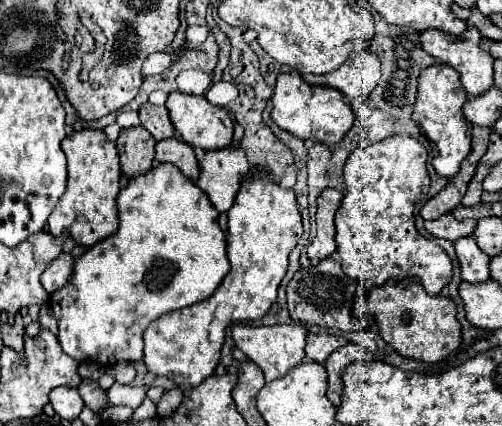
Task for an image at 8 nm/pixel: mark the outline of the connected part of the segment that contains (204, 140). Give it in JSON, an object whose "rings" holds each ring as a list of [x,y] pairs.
{"rings":[[[175,91],[167,97],[165,107],[169,111],[169,117],[171,117],[175,131],[191,147],[199,147],[199,149],[205,149],[205,151],[217,151],[217,149],[231,145],[231,141],[233,141],[233,119],[231,119],[227,109],[211,105],[205,97],[185,95],[185,93],[179,93],[179,91]]]}

